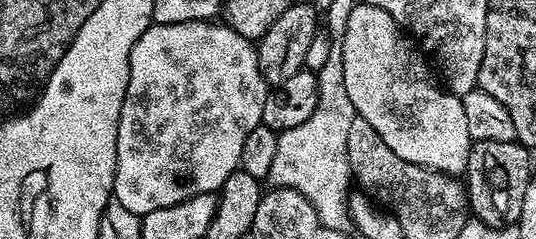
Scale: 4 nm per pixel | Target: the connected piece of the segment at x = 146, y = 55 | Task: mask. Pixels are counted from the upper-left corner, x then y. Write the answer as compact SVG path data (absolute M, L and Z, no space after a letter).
M194 20L193 22L173 22L172 24L156 24L152 22L137 38L129 58L129 86L125 90L125 98L121 106L121 118L117 122L117 170L115 171L114 203L125 206L125 210L133 210L140 218L153 214L153 210L161 210L165 206L173 206L177 202L185 202L194 196L206 192L218 193L219 187L229 178L229 174L240 171L239 159L244 149L245 138L255 127L263 123L263 107L269 91L269 85L263 79L263 71L259 68L257 48L252 41L228 28L223 22Z

